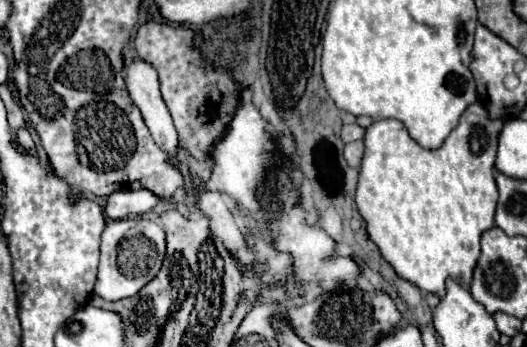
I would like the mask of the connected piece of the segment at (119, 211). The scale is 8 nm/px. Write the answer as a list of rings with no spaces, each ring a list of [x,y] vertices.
[[[136,189],[136,191],[114,191],[108,197],[108,203],[104,207],[104,213],[110,219],[126,219],[150,213],[162,199],[154,195],[148,189]]]

